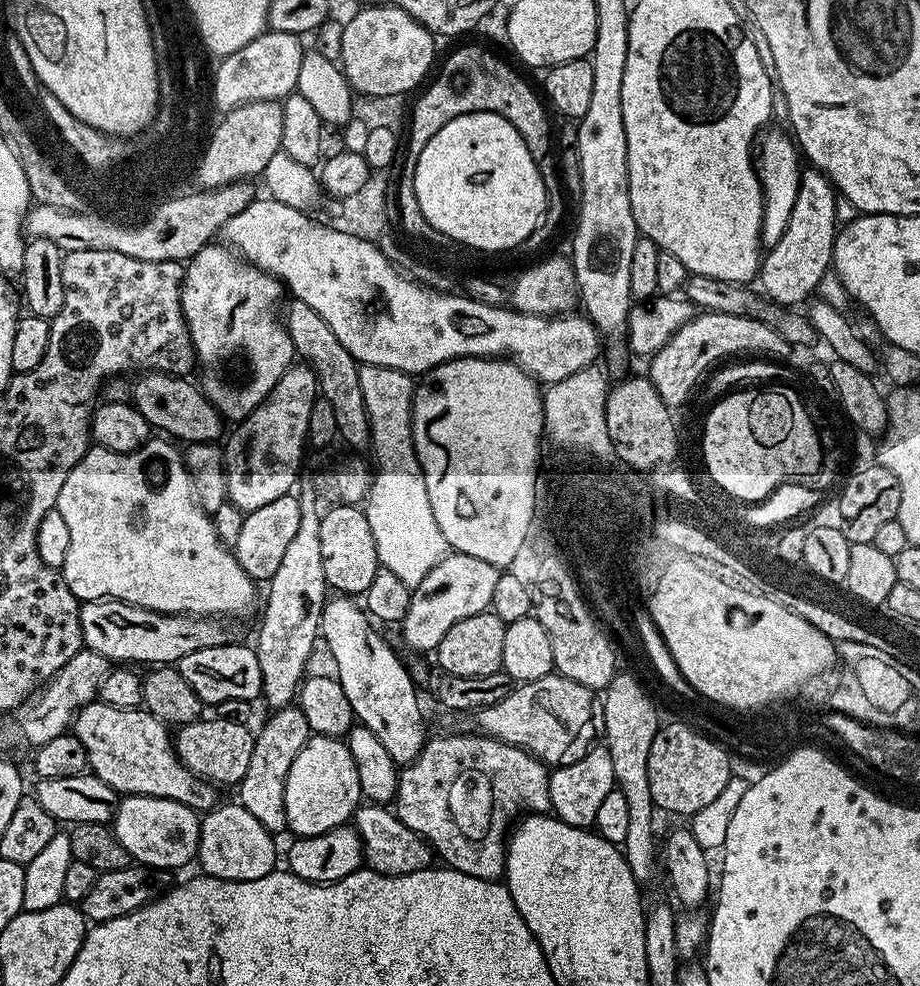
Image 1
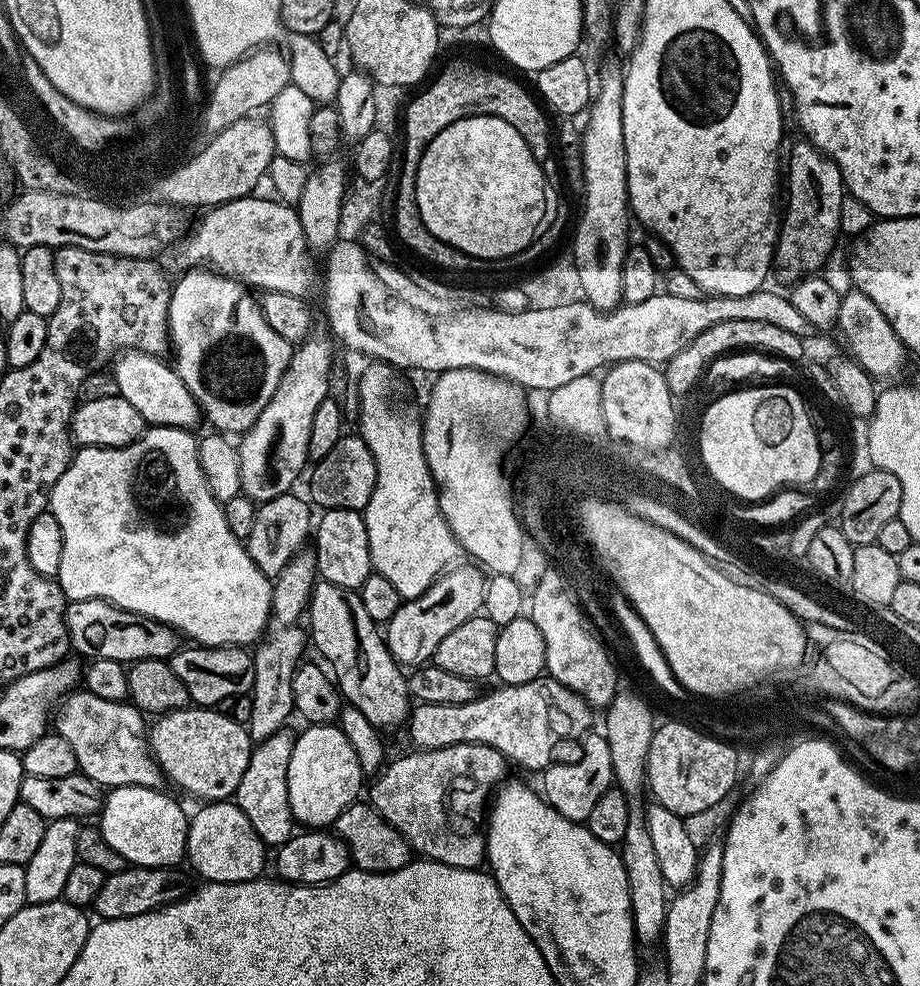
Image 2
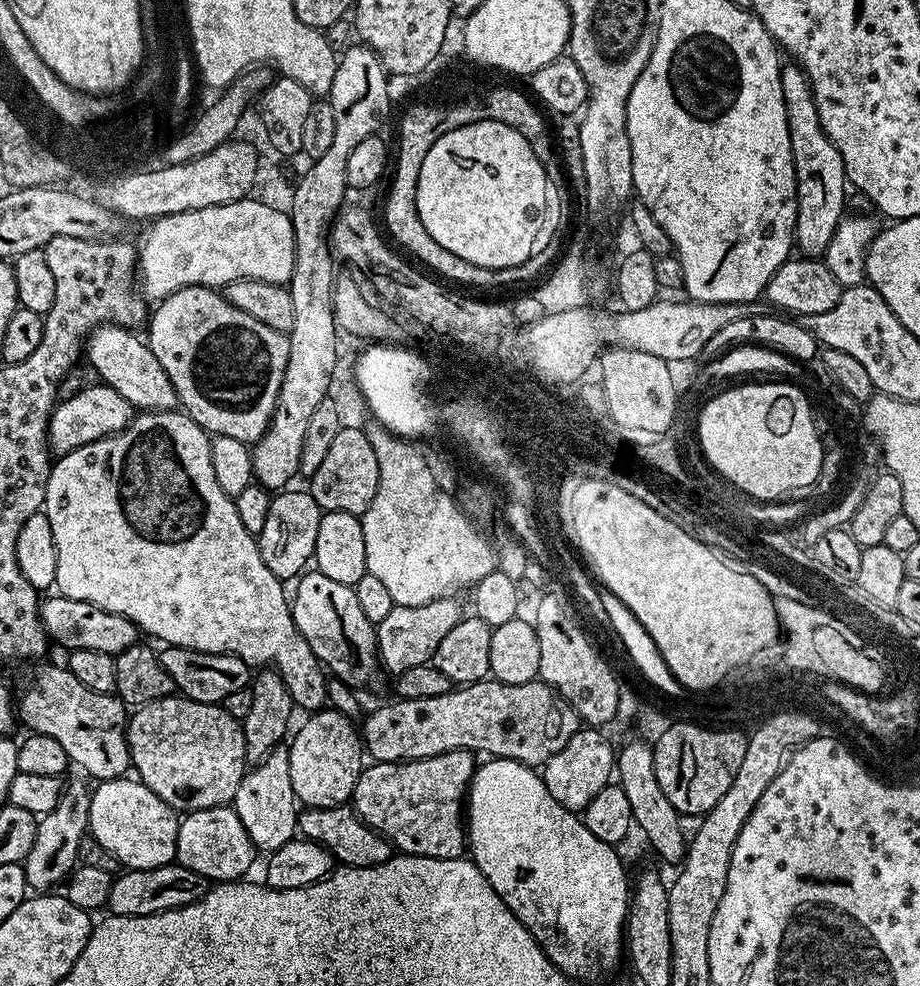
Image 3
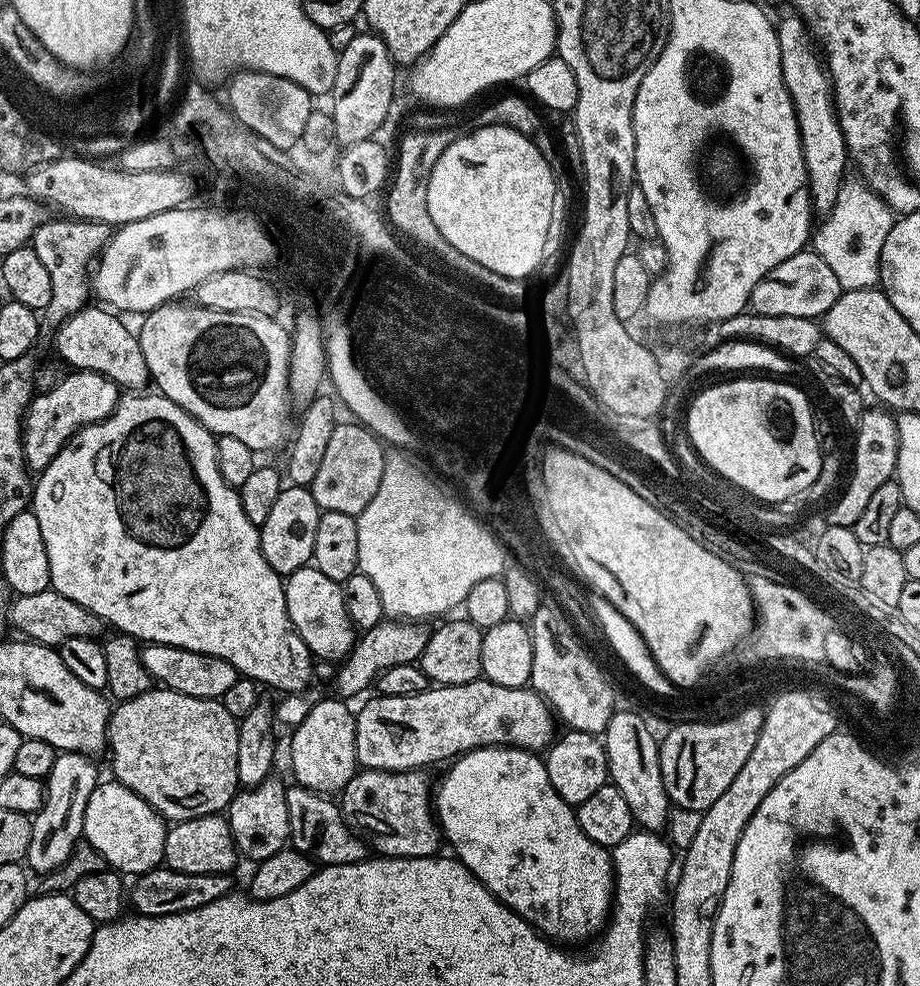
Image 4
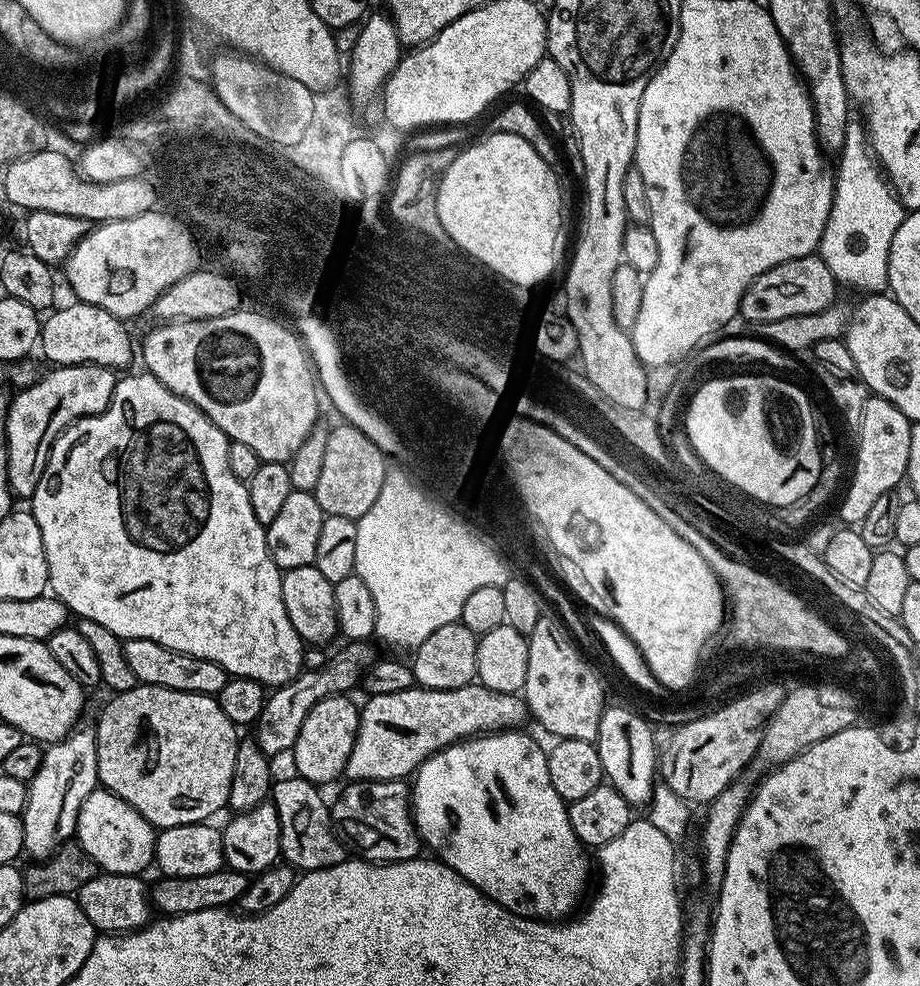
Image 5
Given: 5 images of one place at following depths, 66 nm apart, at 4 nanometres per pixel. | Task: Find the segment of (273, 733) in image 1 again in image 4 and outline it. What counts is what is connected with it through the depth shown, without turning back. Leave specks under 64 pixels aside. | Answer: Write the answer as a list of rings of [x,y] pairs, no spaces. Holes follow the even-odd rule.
[[[269,778],[258,786],[237,791],[226,809],[226,819],[236,843],[236,851],[251,862],[270,858],[289,843],[290,814],[286,810],[288,788],[276,779]]]

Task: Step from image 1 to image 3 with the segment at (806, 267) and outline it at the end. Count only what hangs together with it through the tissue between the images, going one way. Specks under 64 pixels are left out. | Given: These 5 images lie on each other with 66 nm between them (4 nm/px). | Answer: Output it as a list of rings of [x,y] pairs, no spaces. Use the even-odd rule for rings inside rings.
[[[788,62],[781,67],[780,81],[784,91],[786,118],[790,130],[790,146],[794,154],[796,171],[796,234],[795,247],[804,258],[823,257],[830,246],[830,238],[838,230],[840,221],[846,215],[844,209],[844,188],[846,177],[842,154],[834,142],[820,129],[816,117],[816,99],[812,97],[812,85],[808,82],[803,68]]]

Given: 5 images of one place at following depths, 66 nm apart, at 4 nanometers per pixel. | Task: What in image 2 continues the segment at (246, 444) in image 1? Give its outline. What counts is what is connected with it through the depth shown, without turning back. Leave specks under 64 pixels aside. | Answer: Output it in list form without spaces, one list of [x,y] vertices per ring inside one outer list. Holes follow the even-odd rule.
[[[309,335],[307,340],[301,340],[293,347],[288,368],[278,382],[278,390],[274,390],[270,402],[266,402],[266,410],[258,414],[258,422],[239,437],[240,491],[251,500],[263,502],[289,495],[304,463],[309,463],[310,426],[318,406],[330,396],[328,383],[332,380],[332,352],[327,342],[316,335]]]

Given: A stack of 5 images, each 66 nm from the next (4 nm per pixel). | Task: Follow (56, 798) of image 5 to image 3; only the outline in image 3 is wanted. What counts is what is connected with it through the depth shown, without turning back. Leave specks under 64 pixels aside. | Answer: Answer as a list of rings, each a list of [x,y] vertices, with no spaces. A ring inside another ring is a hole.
[[[76,780],[65,787],[60,794],[60,800],[49,813],[41,815],[36,825],[34,846],[30,846],[30,854],[22,861],[26,882],[29,889],[36,894],[44,894],[55,884],[63,885],[71,876],[73,868],[77,867],[80,855],[80,844],[86,839],[88,832],[88,798],[89,785]]]

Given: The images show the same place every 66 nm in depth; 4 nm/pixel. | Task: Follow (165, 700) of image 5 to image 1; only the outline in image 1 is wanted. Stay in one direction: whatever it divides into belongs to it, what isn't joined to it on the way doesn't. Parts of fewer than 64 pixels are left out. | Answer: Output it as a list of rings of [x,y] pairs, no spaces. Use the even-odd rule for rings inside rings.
[[[219,718],[196,719],[189,724],[179,725],[174,732],[176,755],[197,776],[217,785],[239,785],[250,767],[250,754],[254,754],[254,732],[248,724],[239,724]]]

